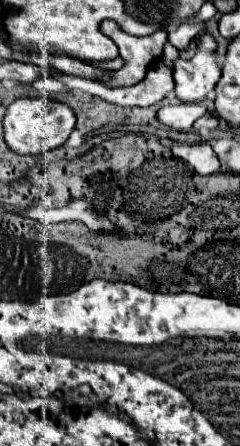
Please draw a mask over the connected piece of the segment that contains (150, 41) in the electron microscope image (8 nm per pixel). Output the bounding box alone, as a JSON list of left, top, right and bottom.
[101,19,167,85]

